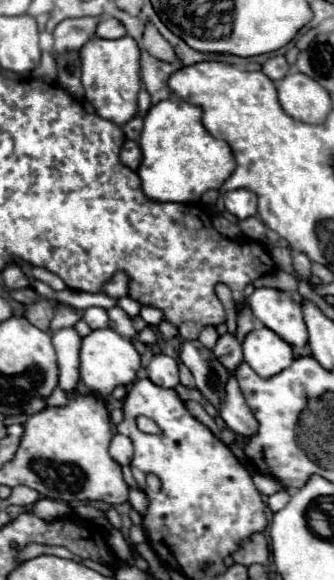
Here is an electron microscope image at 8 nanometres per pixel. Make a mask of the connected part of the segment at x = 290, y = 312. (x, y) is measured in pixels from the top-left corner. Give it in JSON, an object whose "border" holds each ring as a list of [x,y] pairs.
{"border":[[[261,287],[247,299],[255,319],[259,319],[267,329],[277,333],[291,347],[307,345],[307,325],[303,319],[303,309],[291,301],[289,293]]]}

